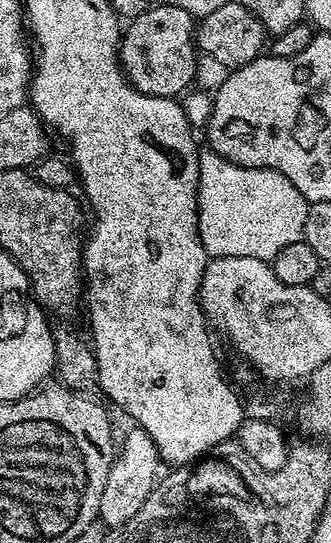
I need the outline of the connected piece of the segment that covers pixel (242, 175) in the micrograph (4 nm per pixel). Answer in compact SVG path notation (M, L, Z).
M209 149L203 150L198 157L198 232L202 238L202 244L206 250L207 256L228 257L254 257L272 261L276 257L276 253L280 253L280 249L284 249L284 245L292 245L300 243L304 240L304 225L308 221L308 209L311 203L304 197L304 193L300 193L300 189L296 189L296 185L292 185L292 181L288 181L288 177L284 177L278 171L273 171L267 167L241 167L238 163L228 161L224 157L217 155Z

